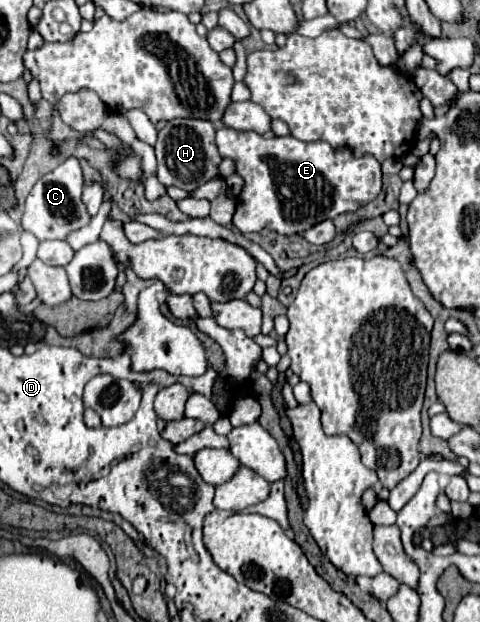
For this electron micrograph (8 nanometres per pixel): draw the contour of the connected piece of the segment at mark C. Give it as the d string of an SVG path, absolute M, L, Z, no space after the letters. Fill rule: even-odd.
M70 157L34 185L24 205L22 229L30 231L36 239L44 241L44 239L66 239L72 231L86 227L90 223L90 215L82 201L82 189L84 177L80 163L78 159Z

